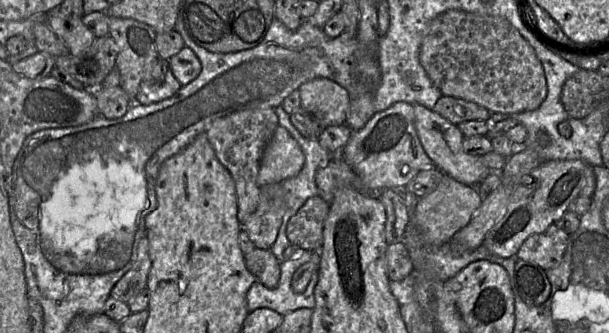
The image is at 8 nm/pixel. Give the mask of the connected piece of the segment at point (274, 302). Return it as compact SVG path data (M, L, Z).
M305 251L298 258L283 262L280 265L280 280L273 289L267 288L259 281L255 282L246 295L249 313L259 308L269 308L286 316L300 308L314 309L314 290L319 279L318 272L313 273L303 293L295 293L292 290L294 273L300 266L311 260L312 254L313 251Z

